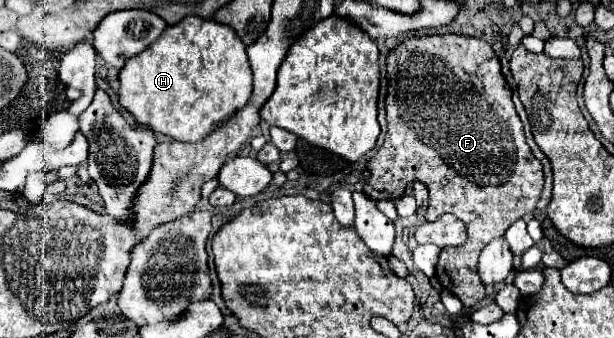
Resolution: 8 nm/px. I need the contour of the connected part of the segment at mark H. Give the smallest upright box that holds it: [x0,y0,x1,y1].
[119,16,253,142]

